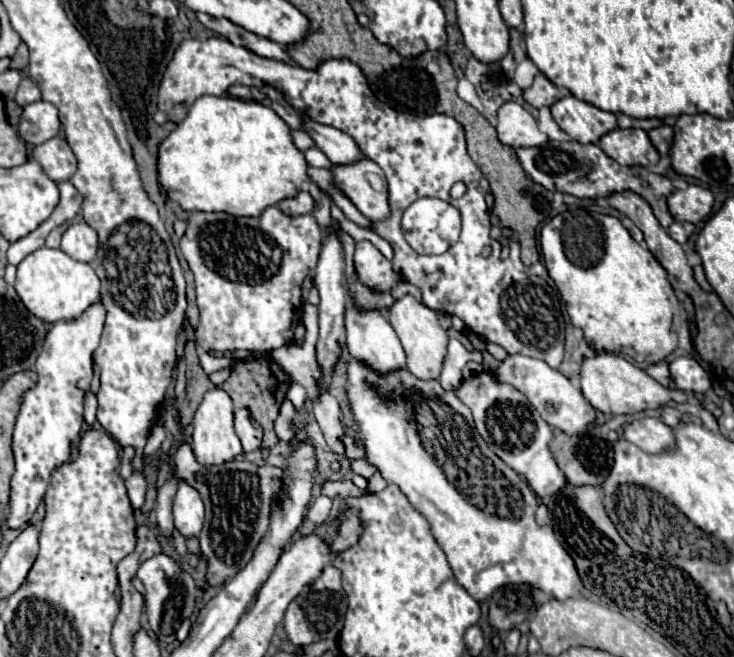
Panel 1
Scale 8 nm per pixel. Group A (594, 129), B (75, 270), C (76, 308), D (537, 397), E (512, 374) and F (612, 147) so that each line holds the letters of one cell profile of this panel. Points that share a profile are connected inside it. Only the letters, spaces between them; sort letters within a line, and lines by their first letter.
A
B C
D E
F

